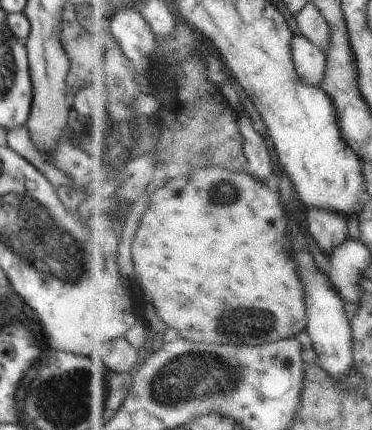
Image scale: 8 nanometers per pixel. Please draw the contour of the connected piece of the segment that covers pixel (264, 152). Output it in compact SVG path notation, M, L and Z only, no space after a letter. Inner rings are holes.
M245 113L240 117L240 127L245 137L245 155L248 157L248 172L261 181L267 181L273 175L273 161L271 161L271 149L267 147L265 137L255 129L253 117Z

